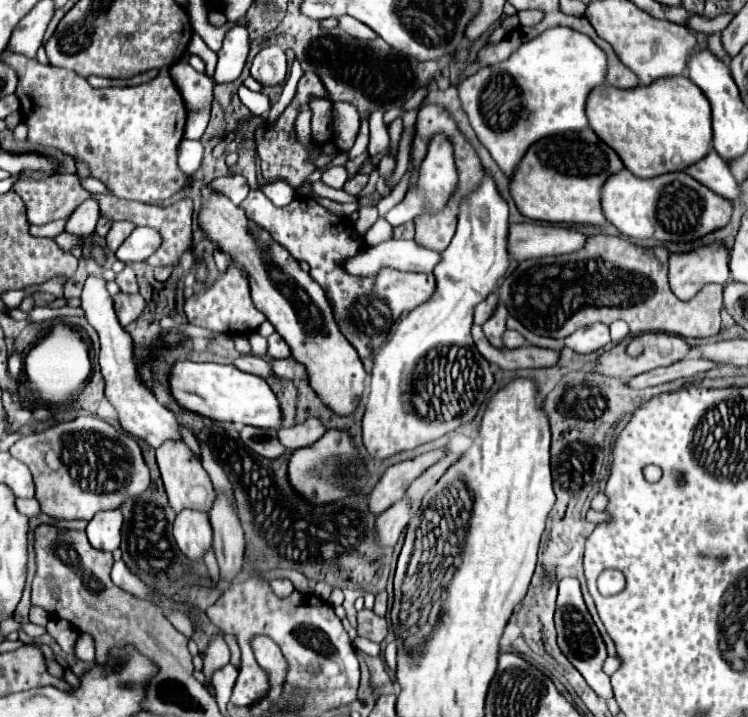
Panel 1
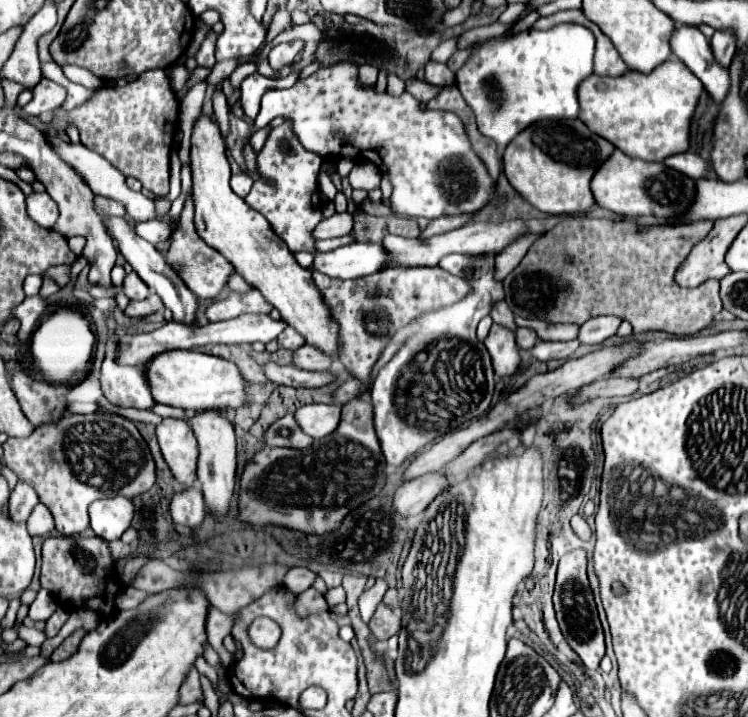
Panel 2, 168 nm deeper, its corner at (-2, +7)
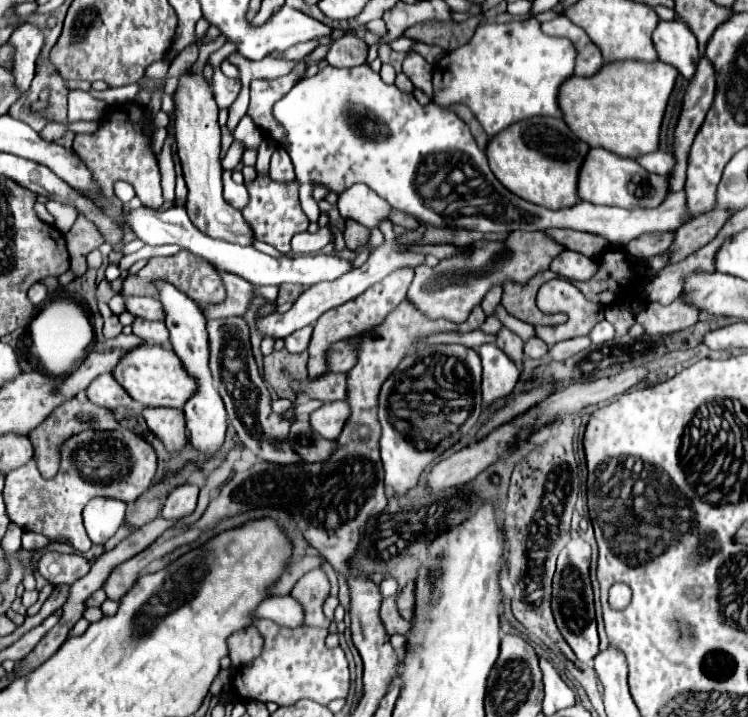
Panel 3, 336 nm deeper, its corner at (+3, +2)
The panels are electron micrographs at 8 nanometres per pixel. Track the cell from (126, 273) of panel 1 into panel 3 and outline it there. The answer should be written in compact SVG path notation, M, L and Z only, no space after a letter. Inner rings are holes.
M127 296L125 306L127 306L127 312L131 312L133 316L139 316L145 320L163 320L163 310L159 302L151 296Z

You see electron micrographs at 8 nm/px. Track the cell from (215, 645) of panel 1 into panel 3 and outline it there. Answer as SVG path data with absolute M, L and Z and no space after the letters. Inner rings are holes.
M247 626L241 632L231 634L227 638L227 644L229 644L229 658L231 658L233 666L241 668L241 666L249 664L255 656L259 656L263 640L253 626Z

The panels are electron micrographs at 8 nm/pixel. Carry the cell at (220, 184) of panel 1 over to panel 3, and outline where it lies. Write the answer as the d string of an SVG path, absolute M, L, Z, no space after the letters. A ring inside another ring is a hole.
M223 172L223 196L225 196L225 200L227 200L233 208L237 208L237 210L241 210L241 208L247 204L247 200L249 200L247 188L235 184L235 182L231 180L231 172Z

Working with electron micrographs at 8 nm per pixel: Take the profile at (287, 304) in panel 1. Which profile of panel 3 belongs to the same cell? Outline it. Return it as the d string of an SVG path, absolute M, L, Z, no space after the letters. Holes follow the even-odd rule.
M183 74L179 78L179 88L175 94L175 138L177 138L177 152L183 166L183 176L187 182L187 212L191 222L215 240L233 242L239 246L253 246L255 234L251 226L245 222L243 214L231 208L223 194L223 168L221 168L221 130L217 122L217 104L213 100L213 92L203 76L199 74Z

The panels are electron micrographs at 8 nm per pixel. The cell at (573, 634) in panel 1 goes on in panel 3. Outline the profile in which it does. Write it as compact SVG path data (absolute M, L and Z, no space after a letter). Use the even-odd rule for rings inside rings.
M573 532L569 544L561 550L557 558L557 572L553 578L553 600L551 600L557 628L581 662L589 662L599 654L599 636L597 636L595 610L593 610L593 590L591 590L591 580L589 580L589 560L591 560L591 546L583 542L577 536L577 532Z

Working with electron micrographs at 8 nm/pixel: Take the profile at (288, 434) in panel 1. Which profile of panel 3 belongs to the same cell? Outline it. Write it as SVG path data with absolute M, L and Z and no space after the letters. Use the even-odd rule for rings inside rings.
M335 400L323 404L309 416L309 422L317 434L327 440L335 440L339 436L339 430L343 430L343 422L347 422L347 402Z

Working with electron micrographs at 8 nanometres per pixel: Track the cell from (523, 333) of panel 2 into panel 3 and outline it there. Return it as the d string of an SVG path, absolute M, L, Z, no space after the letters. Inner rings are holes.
M529 338L527 342L525 342L525 356L529 356L529 358L543 358L545 354L547 354L547 344L543 344L539 338Z

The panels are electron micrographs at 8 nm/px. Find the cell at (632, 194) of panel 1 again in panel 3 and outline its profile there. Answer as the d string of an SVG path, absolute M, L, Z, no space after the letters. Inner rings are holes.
M591 148L591 154L583 164L583 174L579 174L579 198L585 202L637 210L637 208L657 208L667 196L669 196L667 176L651 174L643 170L643 166L639 166L637 160L615 156L605 148Z

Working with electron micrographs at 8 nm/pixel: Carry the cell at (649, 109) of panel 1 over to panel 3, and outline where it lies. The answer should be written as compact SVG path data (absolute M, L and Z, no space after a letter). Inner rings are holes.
M635 60L605 64L595 78L575 76L571 82L565 82L559 106L563 106L567 126L591 148L605 148L623 158L637 158L659 150L661 124L677 76L679 72L661 60L653 64Z

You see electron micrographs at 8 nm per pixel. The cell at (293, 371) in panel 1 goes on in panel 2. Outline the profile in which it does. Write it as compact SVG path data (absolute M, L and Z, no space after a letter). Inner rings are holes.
M304 345L294 351L294 365L306 371L330 371L334 359L320 353L314 345Z

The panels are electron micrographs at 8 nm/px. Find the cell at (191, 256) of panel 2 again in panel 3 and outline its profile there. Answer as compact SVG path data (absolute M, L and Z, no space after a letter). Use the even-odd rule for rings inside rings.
M217 270L217 272L223 278L227 298L219 304L203 304L205 318L213 320L213 318L227 318L227 316L243 316L251 304L253 284L249 284L247 280L231 272L223 272L223 270Z

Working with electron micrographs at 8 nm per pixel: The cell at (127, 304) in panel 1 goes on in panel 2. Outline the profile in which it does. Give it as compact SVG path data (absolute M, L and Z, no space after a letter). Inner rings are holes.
M152 293L144 301L130 301L130 305L126 309L126 315L128 317L146 317L146 315L154 315L162 309L164 309L164 305L162 305L160 297L156 297L156 293Z

